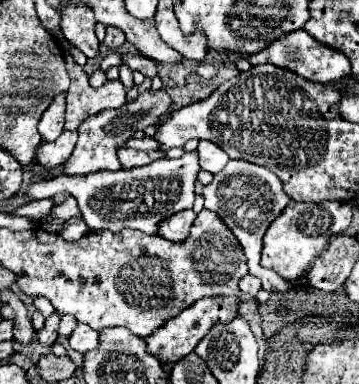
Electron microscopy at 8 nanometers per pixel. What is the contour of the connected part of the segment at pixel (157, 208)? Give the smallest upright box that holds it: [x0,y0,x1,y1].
[28,150,200,234]

